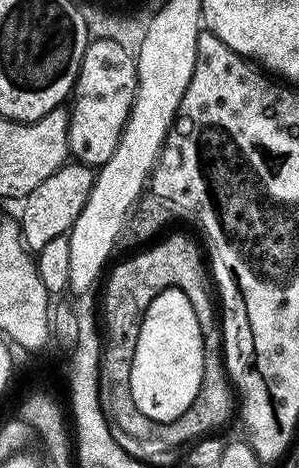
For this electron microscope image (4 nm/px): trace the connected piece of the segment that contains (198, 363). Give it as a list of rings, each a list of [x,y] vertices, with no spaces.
[[[168,287],[158,293],[147,305],[147,313],[141,318],[139,329],[139,345],[135,345],[133,364],[131,365],[131,395],[135,405],[144,416],[157,422],[175,421],[180,414],[186,412],[187,407],[195,401],[204,379],[204,341],[201,334],[201,322],[195,317],[193,300],[185,303],[190,292],[181,291],[178,287]]]

